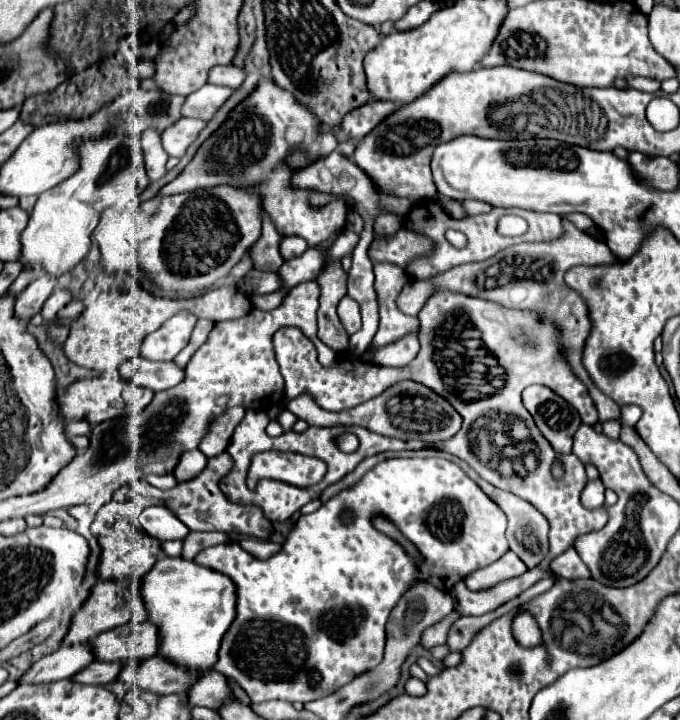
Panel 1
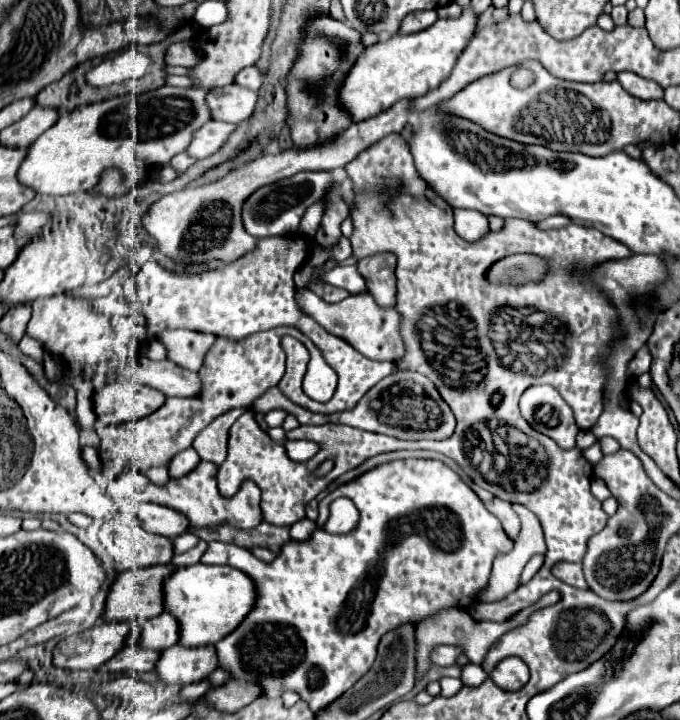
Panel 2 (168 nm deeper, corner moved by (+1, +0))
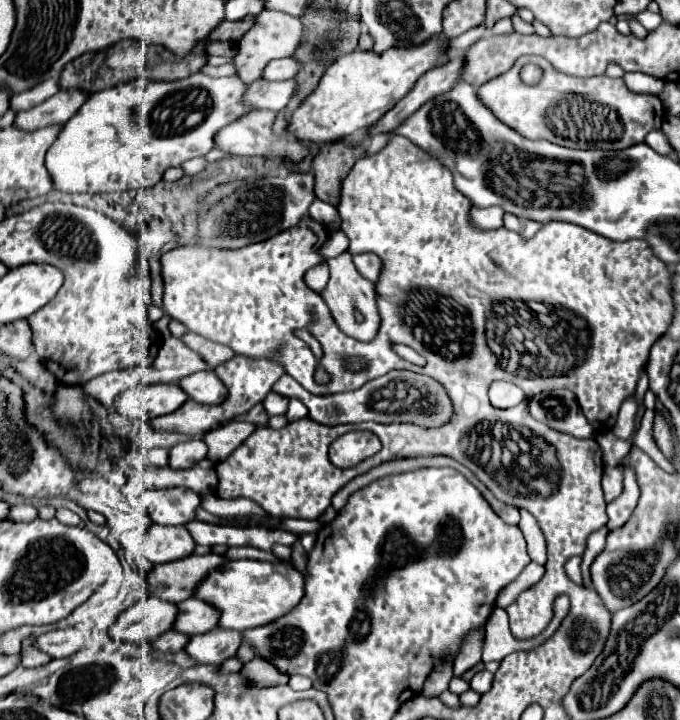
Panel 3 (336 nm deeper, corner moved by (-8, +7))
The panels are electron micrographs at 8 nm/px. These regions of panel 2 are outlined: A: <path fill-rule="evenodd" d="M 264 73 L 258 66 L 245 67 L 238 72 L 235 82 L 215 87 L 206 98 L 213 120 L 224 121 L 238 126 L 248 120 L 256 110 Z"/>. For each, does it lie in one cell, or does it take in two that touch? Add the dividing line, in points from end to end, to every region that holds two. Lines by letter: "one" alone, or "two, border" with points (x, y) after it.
A: two, border (234, 82), (246, 86), (257, 91)

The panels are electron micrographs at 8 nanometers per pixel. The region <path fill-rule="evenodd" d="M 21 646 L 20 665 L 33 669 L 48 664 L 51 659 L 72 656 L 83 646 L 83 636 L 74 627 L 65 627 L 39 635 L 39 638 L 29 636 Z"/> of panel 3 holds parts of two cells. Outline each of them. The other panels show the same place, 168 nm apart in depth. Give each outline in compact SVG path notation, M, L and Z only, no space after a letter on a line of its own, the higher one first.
M65 627L39 635L39 638L35 638L34 643L35 648L45 652L52 659L61 659L78 652L79 648L83 646L83 636L74 627Z
M29 636L29 638L25 638L23 644L21 645L21 664L23 667L26 668L37 668L41 667L41 665L48 664L52 659L51 656L45 654L45 652L41 652L38 648L35 648L35 637Z

